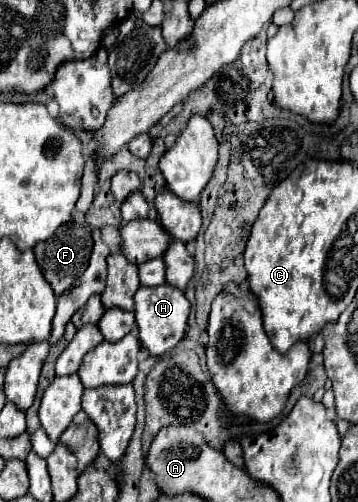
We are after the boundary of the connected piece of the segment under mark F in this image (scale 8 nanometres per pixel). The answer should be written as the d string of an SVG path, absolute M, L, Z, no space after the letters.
M73 218L71 222L63 224L49 240L39 242L33 252L37 258L37 264L45 276L45 280L51 284L55 296L63 294L65 290L69 290L79 276L85 272L87 264L89 264L89 254L93 250L93 238L91 238L91 226L83 220L83 218Z

